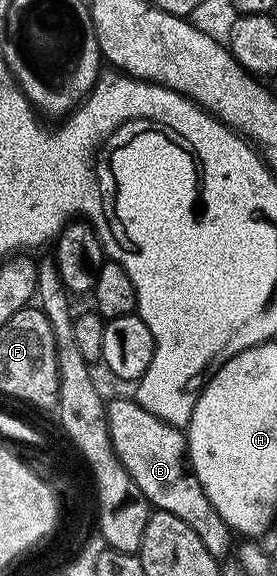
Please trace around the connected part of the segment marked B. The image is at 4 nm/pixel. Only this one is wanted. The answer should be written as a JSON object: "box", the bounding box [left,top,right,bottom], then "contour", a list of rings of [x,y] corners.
{"box":[106,397,232,559],"contour":[[[133,397],[109,399],[106,407],[106,419],[108,420],[108,432],[112,440],[112,448],[124,464],[128,476],[136,480],[136,488],[144,492],[154,510],[172,512],[200,540],[204,540],[204,548],[216,559],[225,559],[224,556],[230,550],[230,538],[232,531],[226,521],[212,508],[212,500],[204,492],[204,488],[196,480],[194,471],[191,470],[188,461],[188,438],[179,427],[168,424],[152,412],[140,408],[140,404]]]}

